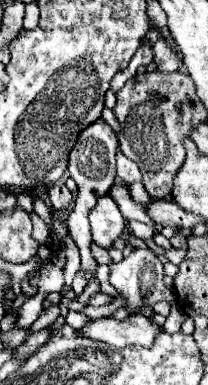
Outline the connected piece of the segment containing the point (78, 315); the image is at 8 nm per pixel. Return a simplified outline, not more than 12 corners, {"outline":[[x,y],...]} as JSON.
{"outline":[[69,311],[66,323],[76,330],[92,319],[86,314]]}

